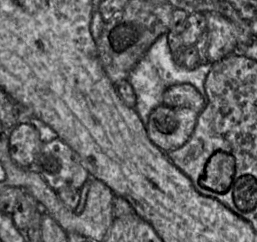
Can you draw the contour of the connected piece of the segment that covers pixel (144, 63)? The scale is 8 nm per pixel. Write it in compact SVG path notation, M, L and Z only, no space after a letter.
M167 34L161 35L133 68L127 78L127 81L131 84L136 96L136 105L134 109L145 128L151 112L163 105L164 92L173 85L184 83L193 85L201 94L206 107L208 104L208 96L205 90L205 80L212 67L213 64L211 63L199 64L194 69L187 69L184 66L176 65L173 61L172 52L168 46Z

